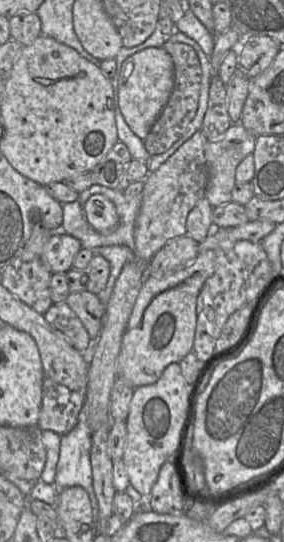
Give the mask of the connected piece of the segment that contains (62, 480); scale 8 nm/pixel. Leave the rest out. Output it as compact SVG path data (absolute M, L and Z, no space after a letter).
M79 414L75 427L61 436L60 454L56 467L56 475L52 484L58 496L65 489L79 486L89 495L97 523L98 502L93 488L90 462L91 429L84 414Z

